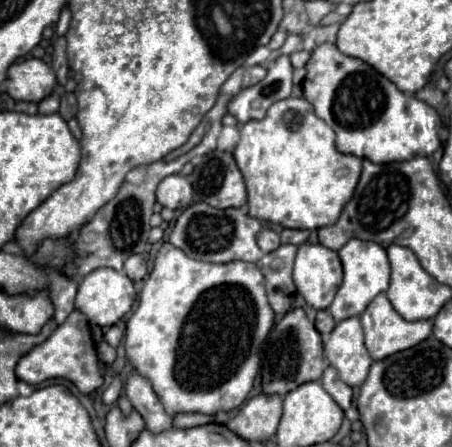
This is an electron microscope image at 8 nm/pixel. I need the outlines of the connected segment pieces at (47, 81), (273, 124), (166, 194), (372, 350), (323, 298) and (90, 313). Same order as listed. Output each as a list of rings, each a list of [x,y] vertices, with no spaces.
[[[24,59],[12,63],[6,73],[6,93],[16,101],[40,103],[56,89],[56,75],[42,59]]]
[[[302,97],[276,101],[264,119],[240,127],[234,159],[248,189],[250,217],[288,229],[320,229],[334,225],[358,183],[362,161],[338,153],[334,129],[314,115]]]
[[[168,175],[156,189],[156,199],[162,207],[182,211],[192,203],[192,187],[182,175]]]
[[[380,293],[368,305],[368,309],[360,315],[360,321],[362,321],[362,327],[364,327],[364,335],[366,335],[366,349],[368,349],[368,353],[374,361],[384,359],[388,355],[394,355],[398,351],[410,349],[410,347],[418,345],[420,341],[428,339],[430,333],[432,333],[432,321],[406,321],[406,319],[402,319],[394,311],[392,303],[388,301],[388,297],[384,293]]]
[[[302,243],[296,253],[292,277],[308,305],[328,309],[342,283],[342,263],[336,251],[320,243]]]
[[[102,267],[98,271],[92,271],[80,281],[78,293],[76,293],[76,309],[80,309],[88,317],[90,323],[100,325],[100,327],[110,327],[130,311],[134,297],[136,293],[134,293],[132,279],[126,273]]]

